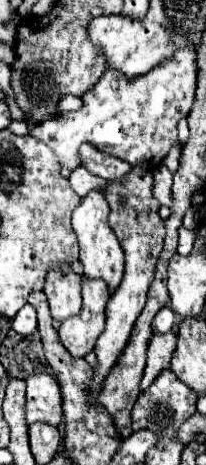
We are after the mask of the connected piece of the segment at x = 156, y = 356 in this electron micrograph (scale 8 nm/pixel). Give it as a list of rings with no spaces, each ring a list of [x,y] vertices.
[[[169,333],[169,335],[153,335],[149,339],[149,347],[147,347],[147,365],[145,365],[145,373],[141,379],[141,389],[147,389],[155,377],[163,371],[163,367],[169,367],[169,361],[173,357],[177,345],[177,335]]]

